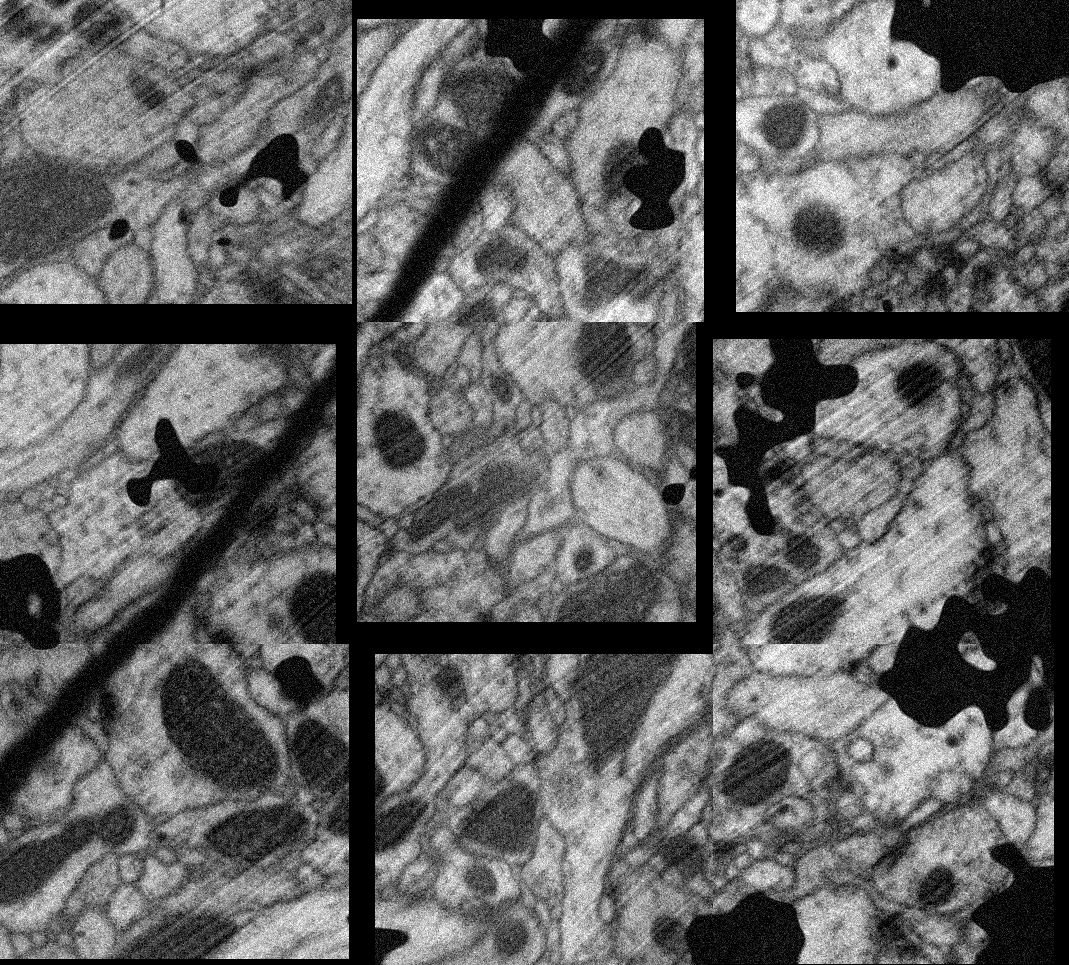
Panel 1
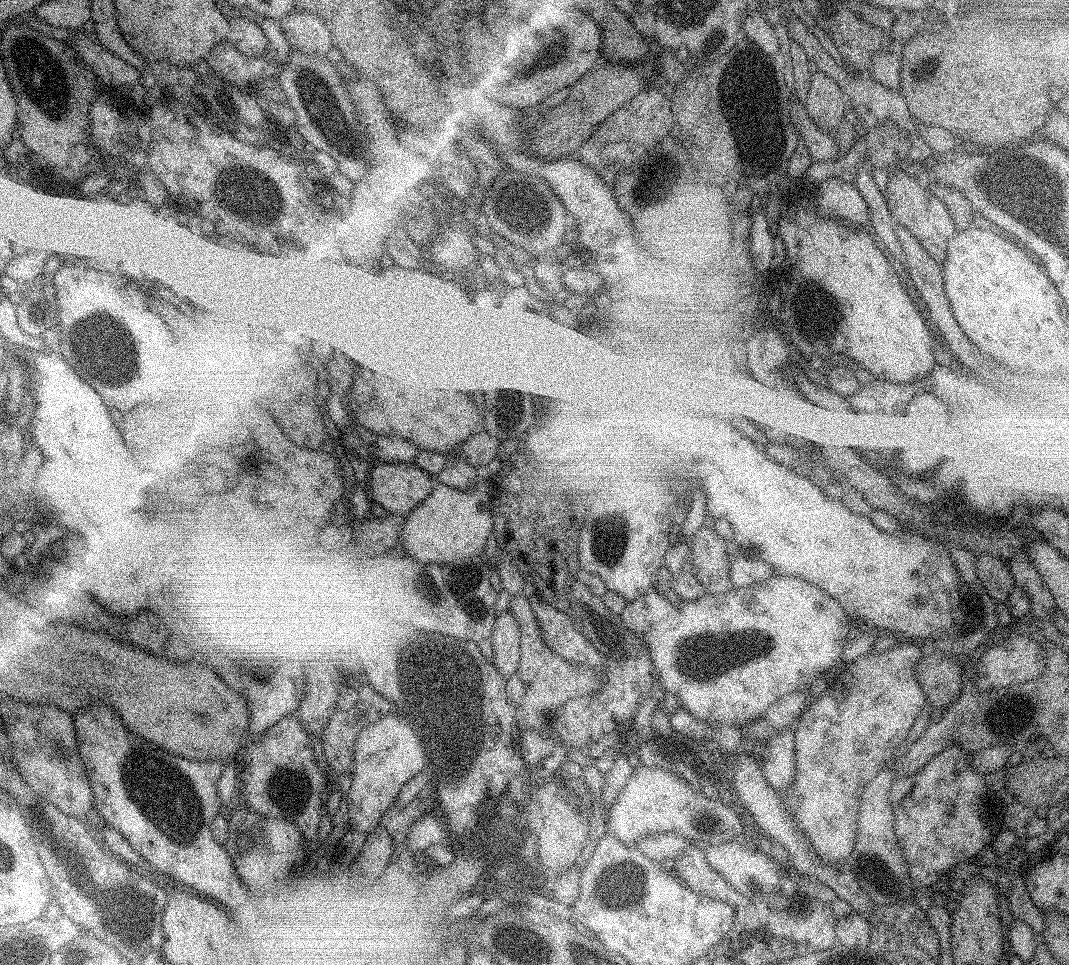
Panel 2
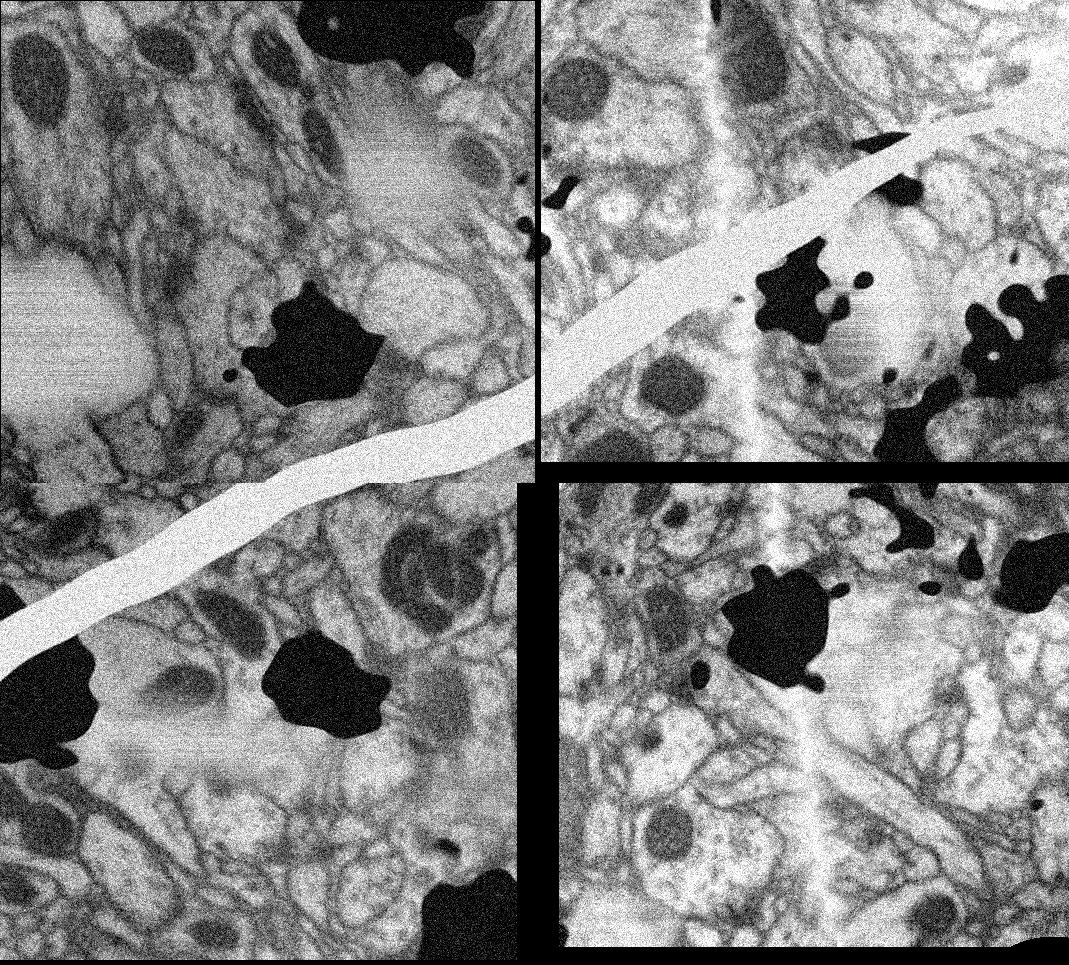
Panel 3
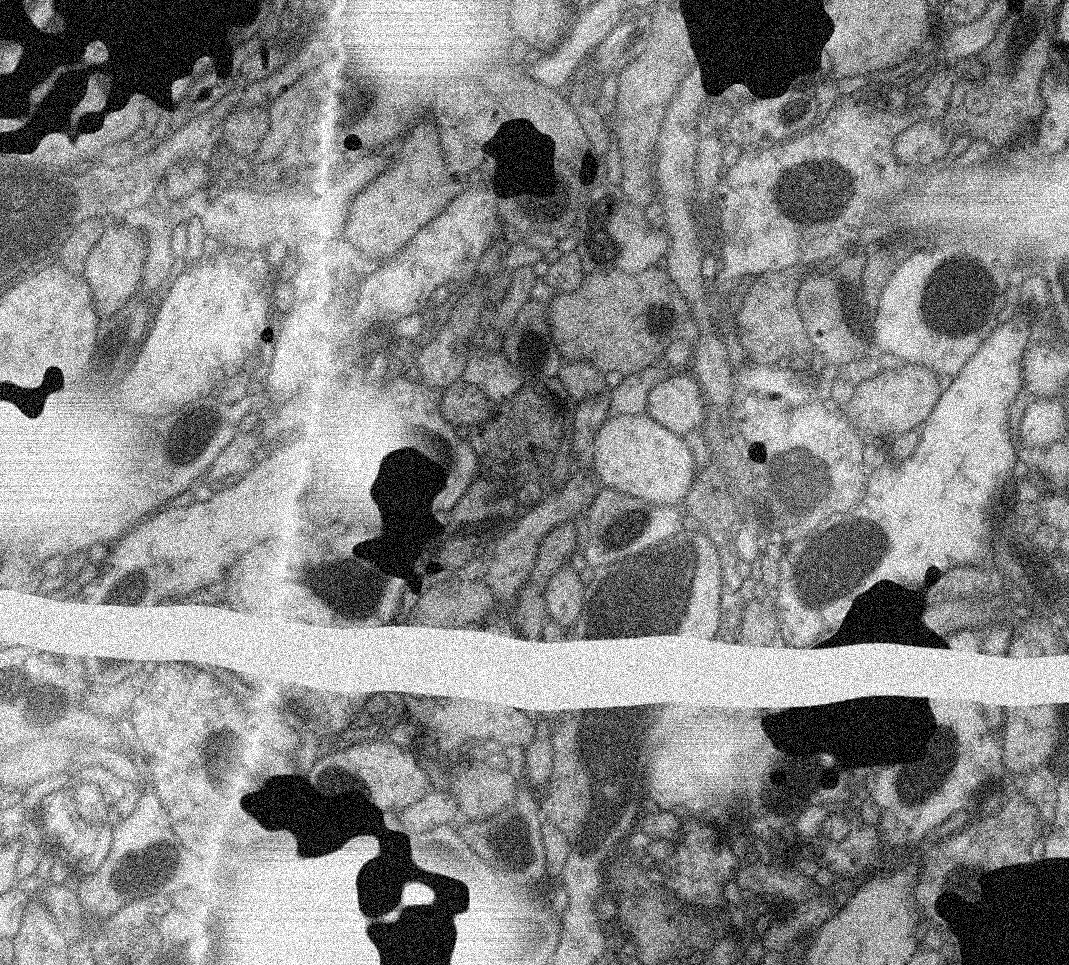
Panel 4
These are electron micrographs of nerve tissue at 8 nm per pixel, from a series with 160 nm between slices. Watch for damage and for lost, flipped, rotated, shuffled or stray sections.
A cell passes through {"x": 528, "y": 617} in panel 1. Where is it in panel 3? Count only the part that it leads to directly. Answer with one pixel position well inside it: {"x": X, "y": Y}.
{"x": 508, "y": 588}

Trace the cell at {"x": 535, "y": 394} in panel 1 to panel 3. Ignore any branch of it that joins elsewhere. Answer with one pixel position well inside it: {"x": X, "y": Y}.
{"x": 413, "y": 303}

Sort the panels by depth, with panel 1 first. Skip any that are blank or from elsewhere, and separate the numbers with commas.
1, 4, 2, 3

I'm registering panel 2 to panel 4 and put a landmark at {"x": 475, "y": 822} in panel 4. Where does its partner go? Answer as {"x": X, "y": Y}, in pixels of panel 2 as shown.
{"x": 578, "y": 842}

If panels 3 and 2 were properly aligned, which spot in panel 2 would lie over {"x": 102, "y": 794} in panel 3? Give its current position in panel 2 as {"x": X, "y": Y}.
{"x": 167, "y": 855}

